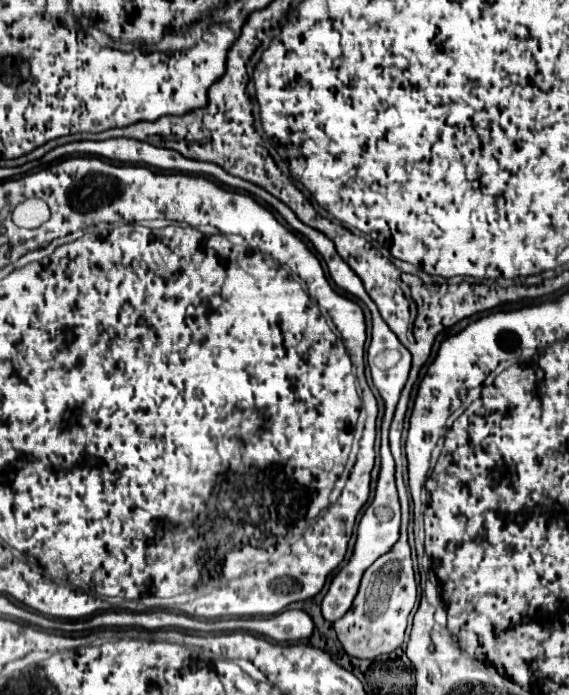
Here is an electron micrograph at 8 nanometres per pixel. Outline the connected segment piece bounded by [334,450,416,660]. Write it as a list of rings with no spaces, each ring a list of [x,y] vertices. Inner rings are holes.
[[[392,450],[396,454],[396,488],[398,488],[398,496],[400,496],[400,504],[404,510],[402,516],[402,530],[400,530],[400,540],[394,544],[394,548],[390,552],[386,552],[384,556],[380,556],[380,560],[376,560],[362,576],[360,582],[360,590],[358,596],[354,598],[352,608],[334,622],[338,640],[342,642],[344,650],[350,656],[356,658],[378,658],[380,654],[388,654],[392,650],[396,650],[402,640],[404,640],[408,614],[416,602],[416,582],[414,582],[414,570],[412,570],[412,558],[410,558],[410,550],[408,550],[408,542],[406,542],[406,526],[408,526],[408,504],[410,504],[410,494],[408,488],[402,482],[402,458],[400,458],[400,450]]]

